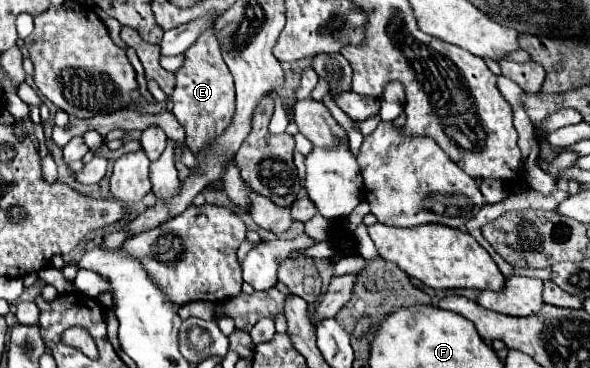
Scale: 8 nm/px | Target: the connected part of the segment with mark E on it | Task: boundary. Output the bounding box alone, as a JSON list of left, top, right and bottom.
[171,29,235,155]

